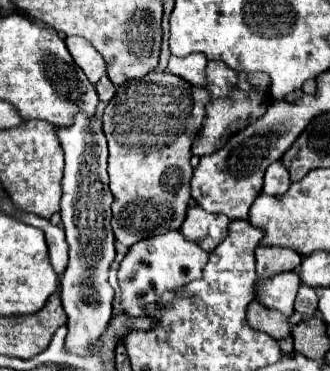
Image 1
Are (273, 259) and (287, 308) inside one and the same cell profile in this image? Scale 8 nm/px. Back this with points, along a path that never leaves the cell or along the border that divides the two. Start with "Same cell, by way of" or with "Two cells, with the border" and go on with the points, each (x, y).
Two cells, with the border (257, 278), (266, 280), (268, 279), (268, 277), (275, 277), (280, 273), (297, 270)

